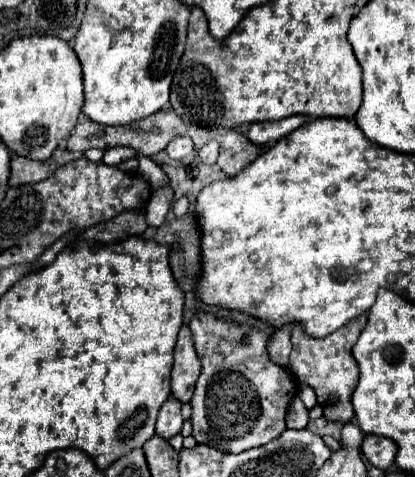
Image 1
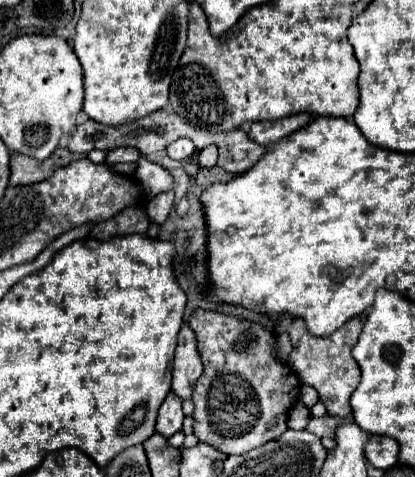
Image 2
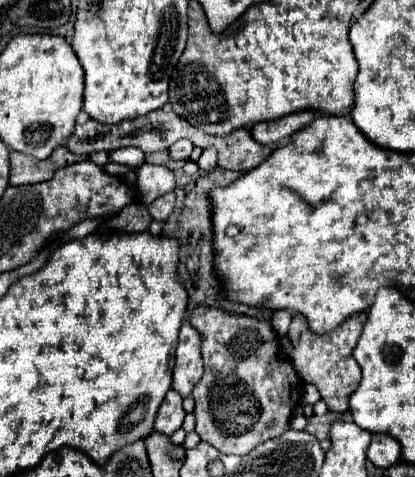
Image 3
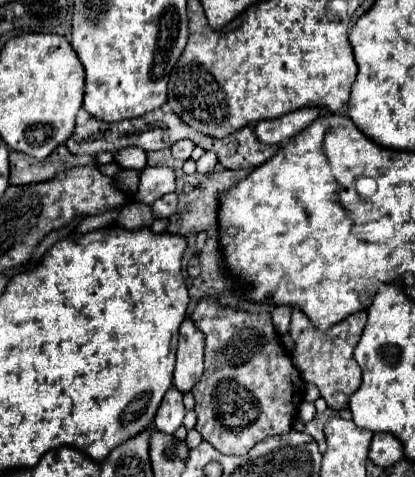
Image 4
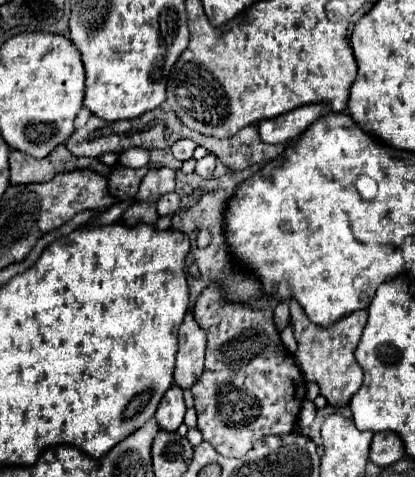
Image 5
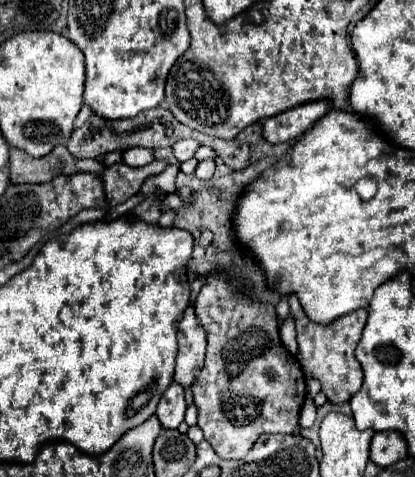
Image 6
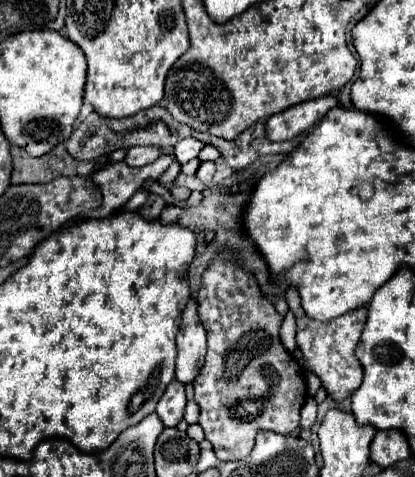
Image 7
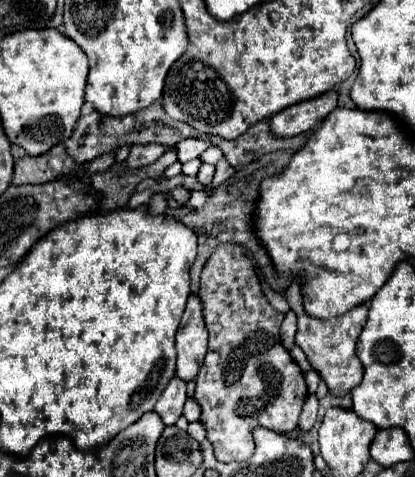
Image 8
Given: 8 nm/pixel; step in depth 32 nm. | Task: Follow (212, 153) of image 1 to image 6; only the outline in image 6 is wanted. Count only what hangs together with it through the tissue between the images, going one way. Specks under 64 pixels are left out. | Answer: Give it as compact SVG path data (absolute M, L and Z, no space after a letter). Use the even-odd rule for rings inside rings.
M202 160L196 168L196 176L200 180L212 180L212 174L214 174L214 160Z

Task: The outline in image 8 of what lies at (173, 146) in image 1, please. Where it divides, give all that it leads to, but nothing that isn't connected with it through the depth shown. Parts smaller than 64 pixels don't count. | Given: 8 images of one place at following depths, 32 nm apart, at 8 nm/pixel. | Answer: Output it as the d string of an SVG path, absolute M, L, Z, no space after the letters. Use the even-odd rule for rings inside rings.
M186 138L186 140L180 140L176 144L176 150L178 150L178 160L184 164L184 162L190 162L194 158L200 158L202 152L206 148L214 146L212 142L206 142L206 140L200 140L200 138Z

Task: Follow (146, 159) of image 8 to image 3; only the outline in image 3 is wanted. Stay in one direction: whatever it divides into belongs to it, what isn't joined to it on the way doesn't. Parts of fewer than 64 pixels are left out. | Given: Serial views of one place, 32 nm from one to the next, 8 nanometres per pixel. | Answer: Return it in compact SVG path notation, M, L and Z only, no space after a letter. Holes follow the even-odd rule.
M132 146L120 148L110 154L110 160L118 162L118 164L126 164L130 168L140 168L144 164L144 152L140 148L132 148Z

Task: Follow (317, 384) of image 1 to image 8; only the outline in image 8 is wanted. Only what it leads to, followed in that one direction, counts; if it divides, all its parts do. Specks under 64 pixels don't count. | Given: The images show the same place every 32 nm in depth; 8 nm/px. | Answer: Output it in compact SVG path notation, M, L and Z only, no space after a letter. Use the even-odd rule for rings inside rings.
M296 276L292 280L292 284L286 290L286 300L292 308L292 312L296 312L298 316L298 332L296 332L296 344L304 350L306 358L310 360L310 364L314 366L314 370L326 380L328 388L332 394L336 396L344 396L346 392L350 392L354 386L360 384L362 380L362 364L354 354L356 348L356 340L366 324L366 316L368 316L368 306L360 304L352 310L346 312L346 320L340 318L332 318L332 320L318 320L312 318L304 312L304 296L302 296L302 286L304 280L300 276Z

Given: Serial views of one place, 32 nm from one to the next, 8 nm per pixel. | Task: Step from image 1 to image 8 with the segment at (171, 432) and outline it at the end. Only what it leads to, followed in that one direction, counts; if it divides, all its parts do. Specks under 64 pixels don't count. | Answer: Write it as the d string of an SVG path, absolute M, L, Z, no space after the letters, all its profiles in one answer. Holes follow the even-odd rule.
M174 376L168 382L168 386L164 388L154 410L160 414L160 418L164 420L166 426L172 426L178 420L178 416L182 414L184 402L186 402L186 382L180 380L178 376Z

